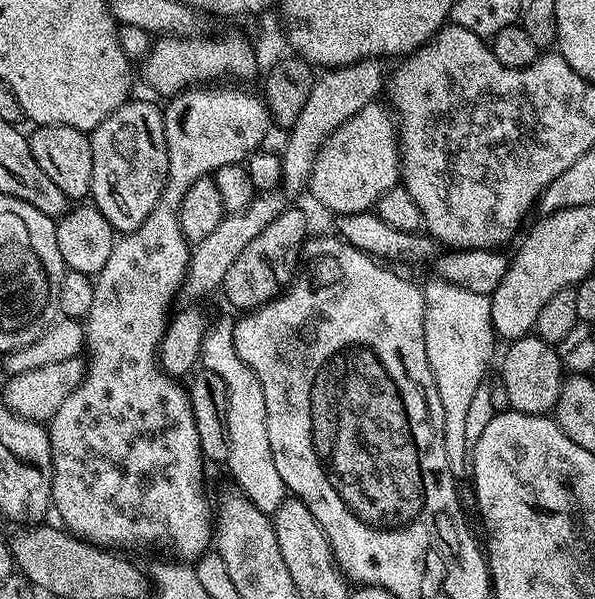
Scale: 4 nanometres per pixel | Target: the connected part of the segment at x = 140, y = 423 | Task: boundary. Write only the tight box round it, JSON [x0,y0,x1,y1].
[46,86,273,562]

